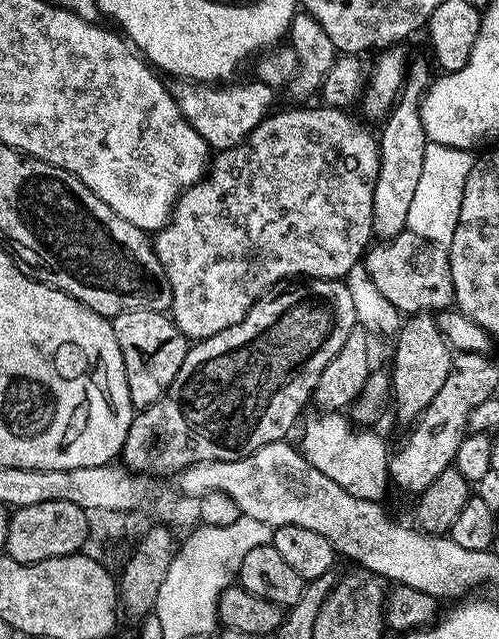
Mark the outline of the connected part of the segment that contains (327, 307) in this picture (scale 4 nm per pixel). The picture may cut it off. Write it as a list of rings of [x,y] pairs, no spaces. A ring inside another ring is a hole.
[[[298,279],[293,283],[283,284],[277,291],[271,291],[265,297],[258,298],[248,311],[248,315],[244,315],[244,319],[240,319],[240,323],[236,323],[216,335],[205,337],[202,341],[193,342],[187,348],[184,363],[180,363],[180,371],[176,371],[176,379],[172,379],[168,391],[164,391],[162,398],[156,403],[152,403],[152,407],[135,412],[134,421],[130,424],[128,431],[128,439],[122,445],[120,454],[125,468],[131,471],[141,471],[154,479],[170,476],[173,478],[190,465],[205,461],[235,461],[260,451],[260,447],[264,447],[268,443],[289,438],[291,436],[290,428],[297,423],[302,408],[306,404],[308,406],[311,404],[314,388],[320,380],[320,375],[324,372],[324,367],[327,367],[328,363],[331,363],[332,359],[336,357],[337,352],[344,347],[344,341],[351,334],[354,325],[357,324],[355,304],[352,303],[351,292],[348,291],[346,282],[342,279],[336,281]]]

